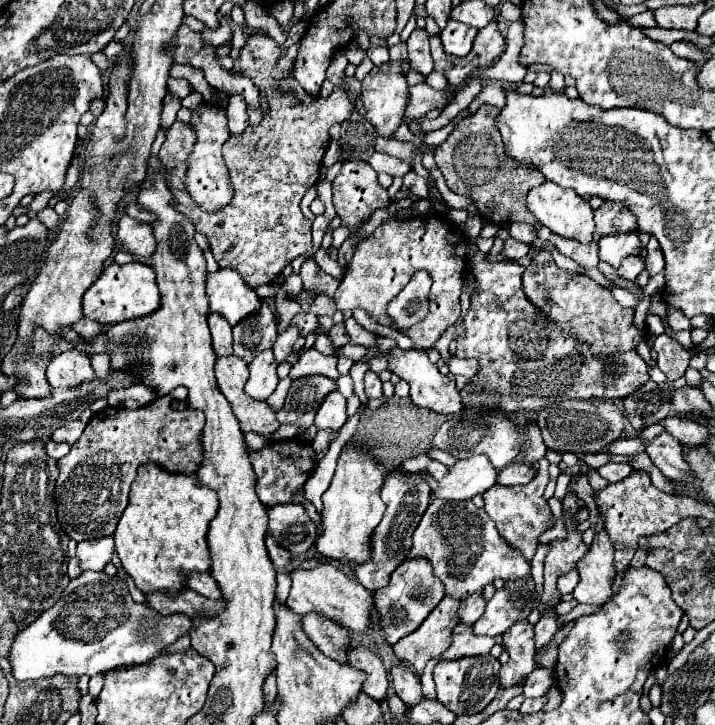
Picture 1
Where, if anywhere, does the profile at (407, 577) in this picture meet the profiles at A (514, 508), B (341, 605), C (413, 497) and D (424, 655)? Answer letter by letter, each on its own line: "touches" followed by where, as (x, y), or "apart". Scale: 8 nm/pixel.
A: apart
B: touches (374, 602)
C: touches (390, 577)
D: touches (421, 623)

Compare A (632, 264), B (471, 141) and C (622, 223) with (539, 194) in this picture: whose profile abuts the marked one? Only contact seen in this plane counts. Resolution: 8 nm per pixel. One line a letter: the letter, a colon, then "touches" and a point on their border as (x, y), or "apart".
A: apart
B: touches (527, 205)
C: touches (594, 226)

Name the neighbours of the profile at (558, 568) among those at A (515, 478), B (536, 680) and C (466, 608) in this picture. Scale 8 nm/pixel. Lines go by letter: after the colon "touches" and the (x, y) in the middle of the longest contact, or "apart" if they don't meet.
A: apart
B: apart
C: apart

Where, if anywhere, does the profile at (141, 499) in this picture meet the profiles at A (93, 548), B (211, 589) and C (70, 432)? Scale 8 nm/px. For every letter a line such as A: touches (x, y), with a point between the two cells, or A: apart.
A: touches (114, 543)
B: touches (192, 572)
C: apart

